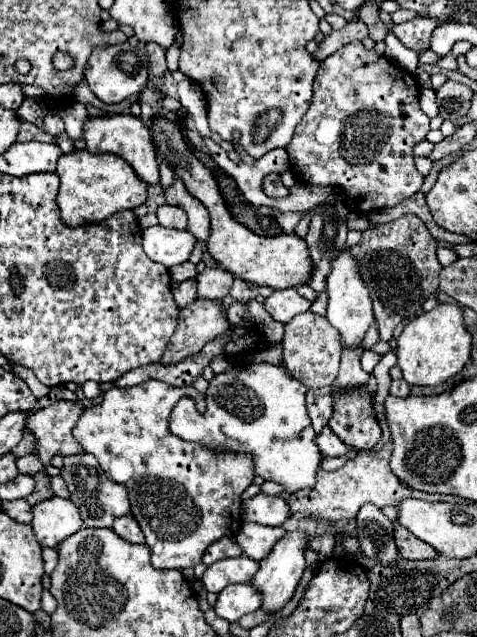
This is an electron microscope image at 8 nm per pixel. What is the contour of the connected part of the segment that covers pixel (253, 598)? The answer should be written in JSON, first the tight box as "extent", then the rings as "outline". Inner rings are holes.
{"extent":[214,585,260,621],"outline":[[[228,585],[222,593],[218,593],[218,601],[214,611],[218,617],[226,621],[240,621],[244,615],[256,611],[260,607],[260,595],[252,591],[252,585]]]}

